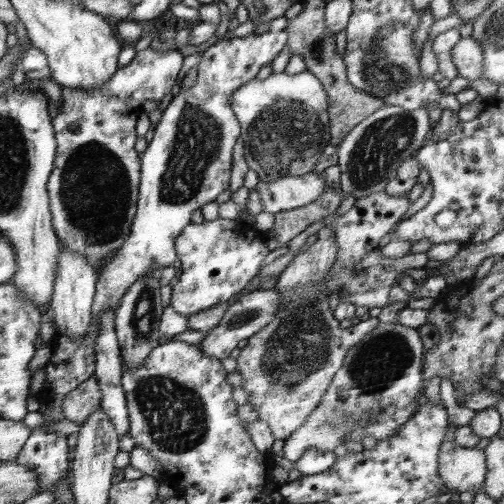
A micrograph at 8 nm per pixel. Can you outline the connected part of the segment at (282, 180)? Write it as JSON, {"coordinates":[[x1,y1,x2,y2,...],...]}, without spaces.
{"coordinates":[[305,172,300,176,281,176,272,182,258,181,256,189,260,193,264,212,276,214,293,208,300,208,318,200,329,188,323,172]]}

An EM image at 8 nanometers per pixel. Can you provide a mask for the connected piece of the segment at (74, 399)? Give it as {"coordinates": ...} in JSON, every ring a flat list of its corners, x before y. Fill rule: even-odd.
{"coordinates":[[95,377,89,379,81,387,77,387,67,395,63,402,64,416,72,422,84,423,102,402,99,381]]}

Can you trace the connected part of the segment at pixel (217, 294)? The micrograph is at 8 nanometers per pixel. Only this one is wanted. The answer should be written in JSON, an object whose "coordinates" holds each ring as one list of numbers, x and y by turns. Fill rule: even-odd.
{"coordinates":[[220,216,201,224,190,223,176,240,175,249,179,252,181,274,178,284,172,286,170,306,188,318,230,300,245,289,248,280,256,278,260,264,270,252,262,231,254,226,244,228,240,222]]}

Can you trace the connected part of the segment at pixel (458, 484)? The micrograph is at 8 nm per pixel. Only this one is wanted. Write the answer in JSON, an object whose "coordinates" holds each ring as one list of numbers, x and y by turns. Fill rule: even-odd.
{"coordinates":[[450,424,446,439,439,452,439,477,443,480,443,490,483,491,488,467,485,452,475,446,463,447,455,443,458,427]]}

